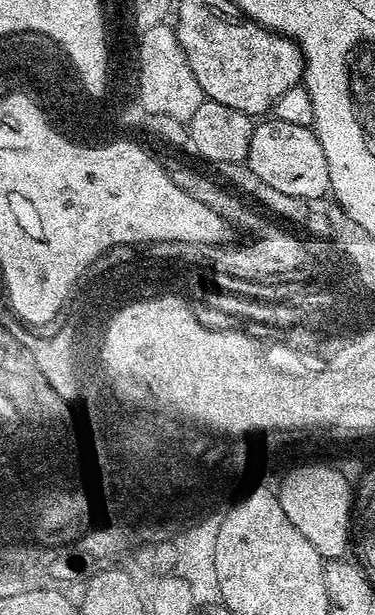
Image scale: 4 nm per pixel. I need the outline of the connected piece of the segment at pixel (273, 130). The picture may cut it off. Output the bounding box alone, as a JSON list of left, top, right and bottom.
[245,118,330,200]

